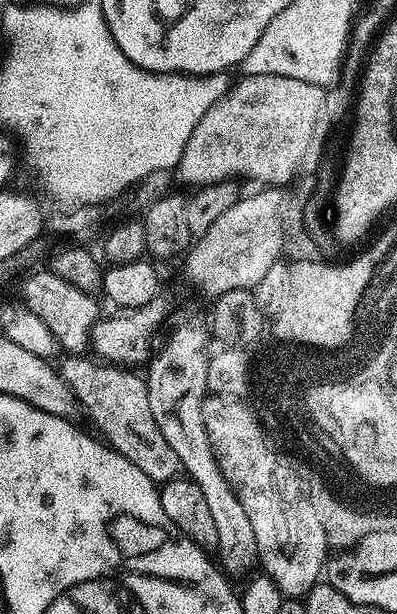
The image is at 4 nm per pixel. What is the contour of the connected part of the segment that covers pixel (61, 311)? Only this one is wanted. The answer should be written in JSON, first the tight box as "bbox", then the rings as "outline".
{"bbox":[22,270,101,354],"outline":[[[49,270],[35,272],[23,280],[22,307],[37,314],[37,318],[41,318],[45,326],[49,326],[60,349],[67,354],[83,354],[86,353],[83,351],[88,351],[91,328],[101,316],[99,304],[95,300],[98,299],[92,293],[77,290],[77,286],[69,286],[65,278],[57,278],[57,274]]]}

